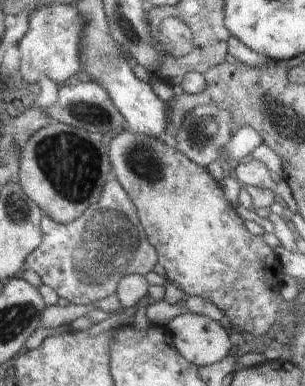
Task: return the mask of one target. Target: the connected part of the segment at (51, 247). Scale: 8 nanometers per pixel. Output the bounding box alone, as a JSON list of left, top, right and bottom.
[25,176,158,305]

